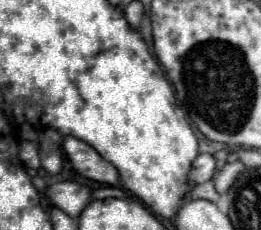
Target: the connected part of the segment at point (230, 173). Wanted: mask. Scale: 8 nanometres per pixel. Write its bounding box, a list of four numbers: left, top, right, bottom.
[214,161,244,195]

